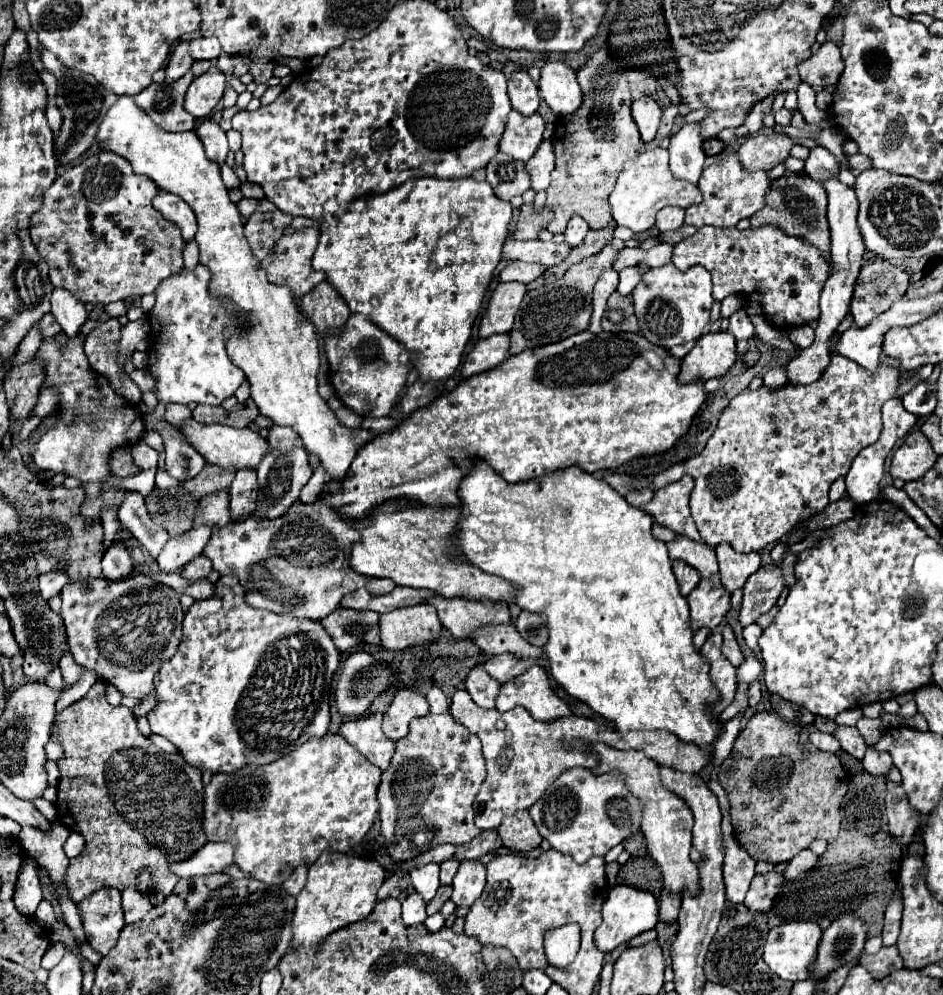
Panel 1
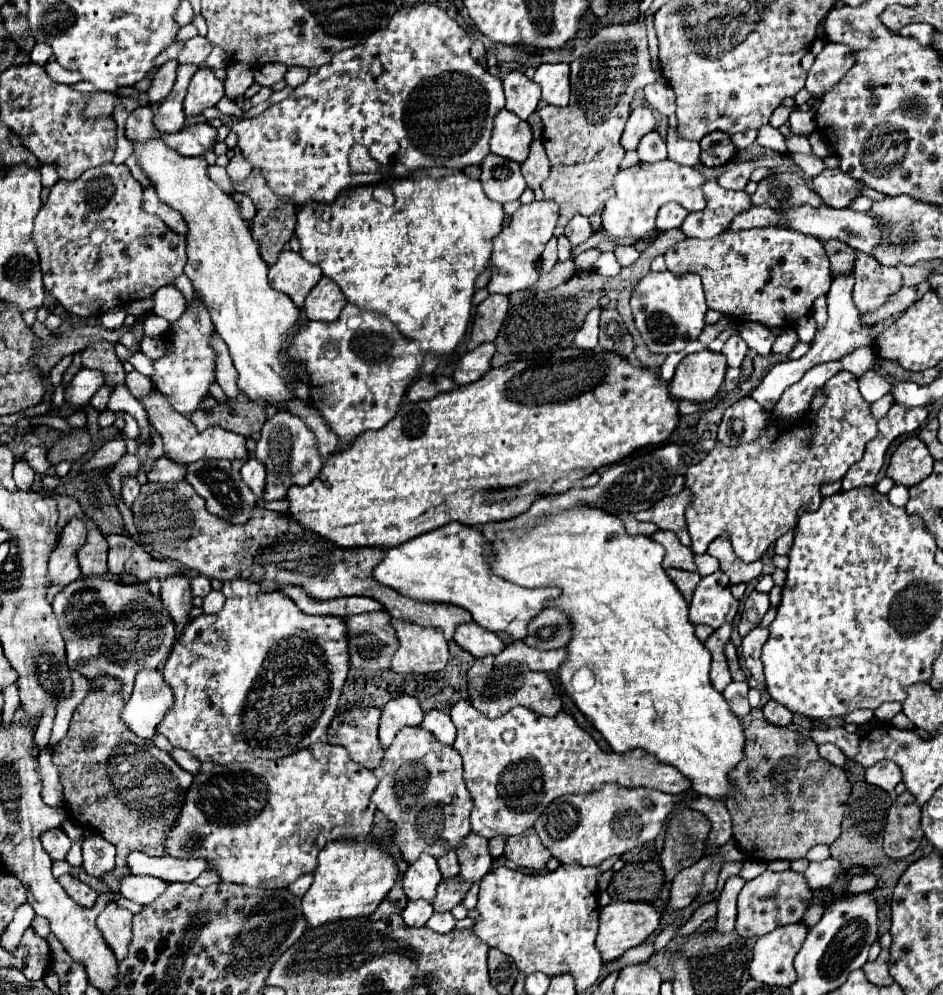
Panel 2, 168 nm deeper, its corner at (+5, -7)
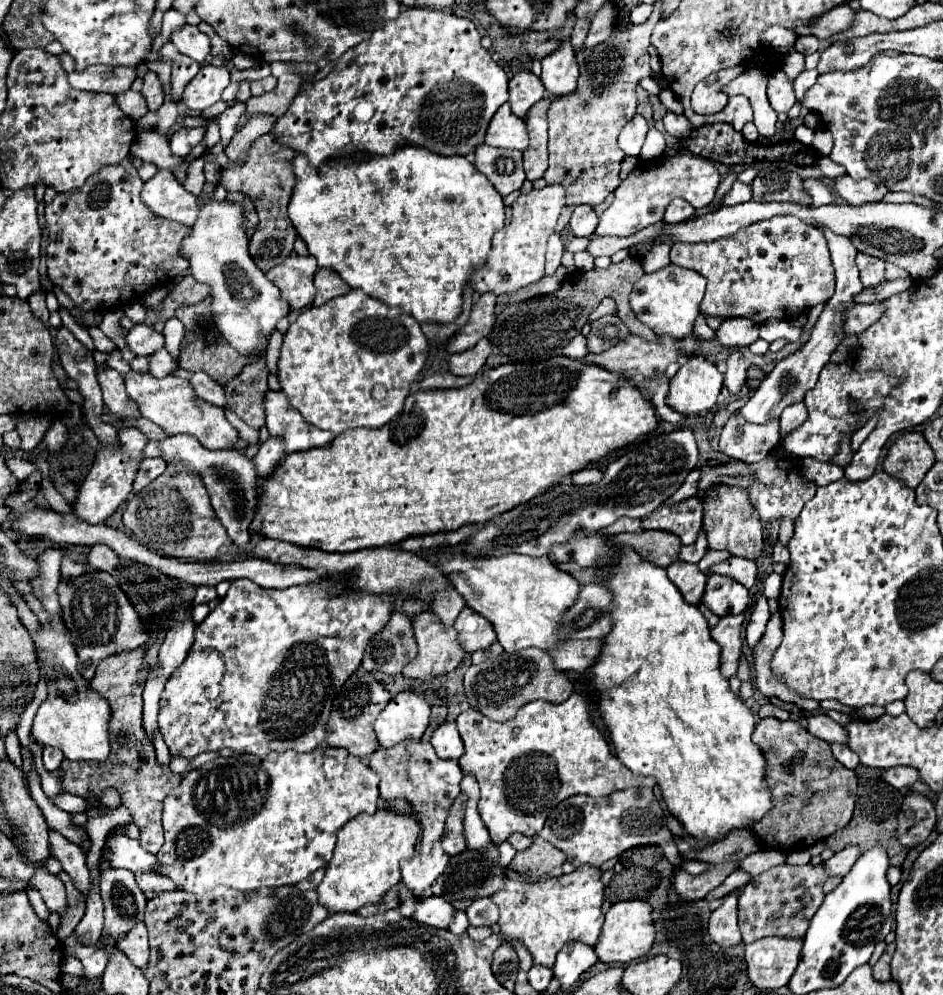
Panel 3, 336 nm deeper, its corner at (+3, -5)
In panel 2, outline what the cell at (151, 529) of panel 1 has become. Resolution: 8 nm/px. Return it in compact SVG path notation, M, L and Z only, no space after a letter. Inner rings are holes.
M124 476L124 478L122 478L122 498L124 498L124 502L126 502L128 506L132 506L132 502L134 502L136 496L138 496L138 492L140 492L140 482L138 482L138 478L136 478L136 476Z

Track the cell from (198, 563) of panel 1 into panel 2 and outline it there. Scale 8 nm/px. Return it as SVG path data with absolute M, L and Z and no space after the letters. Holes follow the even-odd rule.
M194 576L192 578L192 594L194 596L204 598L210 590L212 590L212 586L210 586L210 580L208 578L204 578L204 576Z

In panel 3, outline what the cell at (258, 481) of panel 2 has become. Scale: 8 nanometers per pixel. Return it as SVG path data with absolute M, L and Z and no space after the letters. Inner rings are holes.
M270 438L270 440L262 442L258 454L254 456L254 466L256 466L258 478L264 480L266 476L270 476L270 472L276 470L278 462L282 460L282 456L286 456L286 454L282 452L282 440Z

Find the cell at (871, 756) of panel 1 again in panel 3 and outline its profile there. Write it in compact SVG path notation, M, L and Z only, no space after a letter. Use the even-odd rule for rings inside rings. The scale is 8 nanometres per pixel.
M894 766L894 768L884 770L882 780L886 780L894 788L904 788L904 786L910 786L918 780L918 770L908 768L908 766Z

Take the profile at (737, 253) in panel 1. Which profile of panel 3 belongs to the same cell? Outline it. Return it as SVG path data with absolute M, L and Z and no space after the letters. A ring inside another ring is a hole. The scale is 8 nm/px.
M792 216L754 224L750 228L744 228L736 236L718 238L712 242L674 242L670 250L670 260L676 266L700 272L708 280L706 296L700 304L700 310L702 314L710 316L742 316L752 320L754 324L764 324L770 318L794 320L816 304L824 304L834 294L834 268L830 264L830 254L822 230L802 224L802 220L794 220Z

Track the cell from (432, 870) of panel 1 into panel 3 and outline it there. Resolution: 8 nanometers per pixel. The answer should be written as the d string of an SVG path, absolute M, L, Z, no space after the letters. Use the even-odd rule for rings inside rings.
M436 844L428 854L416 854L412 860L400 864L400 884L412 890L416 896L422 896L424 890L430 888L442 876L446 864L448 856L442 852L440 844Z

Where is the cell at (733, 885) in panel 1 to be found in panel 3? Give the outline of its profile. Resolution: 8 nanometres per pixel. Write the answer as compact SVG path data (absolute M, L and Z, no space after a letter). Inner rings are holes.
M734 892L724 896L720 908L716 908L708 920L708 934L716 944L730 946L740 944L740 930L738 930L738 896Z

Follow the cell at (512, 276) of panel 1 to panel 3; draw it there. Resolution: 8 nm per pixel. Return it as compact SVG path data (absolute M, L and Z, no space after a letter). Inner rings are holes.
M560 184L522 194L512 206L512 222L494 234L488 260L472 274L470 282L474 284L474 290L478 290L480 294L510 294L528 284L538 282L544 276L548 236L556 228L556 220L560 216L562 206L564 192Z

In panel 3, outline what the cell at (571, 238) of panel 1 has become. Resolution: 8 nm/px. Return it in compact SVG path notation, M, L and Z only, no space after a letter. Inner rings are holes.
M578 206L570 218L570 230L574 236L592 236L598 226L598 216L592 208Z

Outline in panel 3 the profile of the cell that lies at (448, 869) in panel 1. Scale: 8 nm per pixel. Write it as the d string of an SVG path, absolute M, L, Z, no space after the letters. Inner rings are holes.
M460 794L458 800L454 800L454 804L452 804L452 812L446 822L448 836L442 840L442 848L448 856L456 856L462 852L462 848L466 848L466 840L462 834L462 818L464 818L462 806L464 806L464 802L466 802L466 798Z

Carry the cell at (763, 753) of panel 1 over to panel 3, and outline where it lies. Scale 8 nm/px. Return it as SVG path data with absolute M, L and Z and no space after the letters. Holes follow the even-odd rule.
M762 718L756 724L752 742L766 758L764 782L768 784L774 802L774 808L750 826L762 842L762 850L778 850L784 854L806 850L824 842L830 834L842 830L850 822L856 802L856 774L834 760L828 742L812 736L794 720L782 722L778 718Z

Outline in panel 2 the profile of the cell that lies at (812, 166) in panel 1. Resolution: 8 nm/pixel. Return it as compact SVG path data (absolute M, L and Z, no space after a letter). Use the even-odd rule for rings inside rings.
M838 168L824 170L812 180L812 186L820 194L824 204L832 208L848 208L860 196L860 190L858 190L860 184L862 184L860 180L856 178L852 180L848 174L844 174Z

